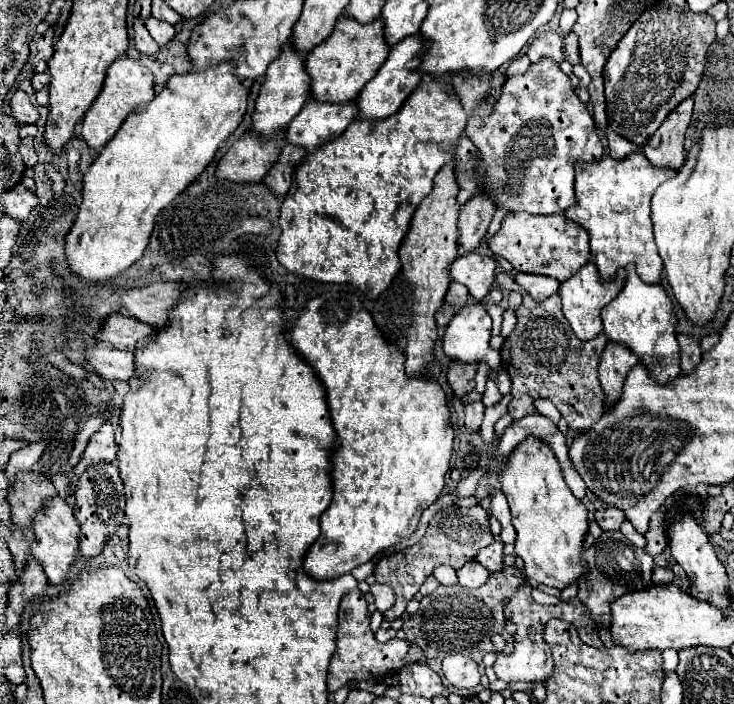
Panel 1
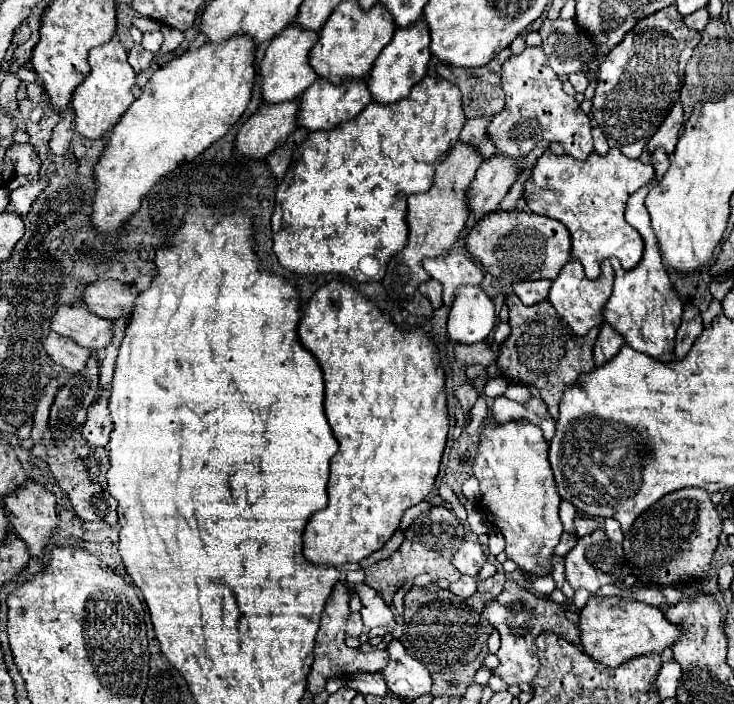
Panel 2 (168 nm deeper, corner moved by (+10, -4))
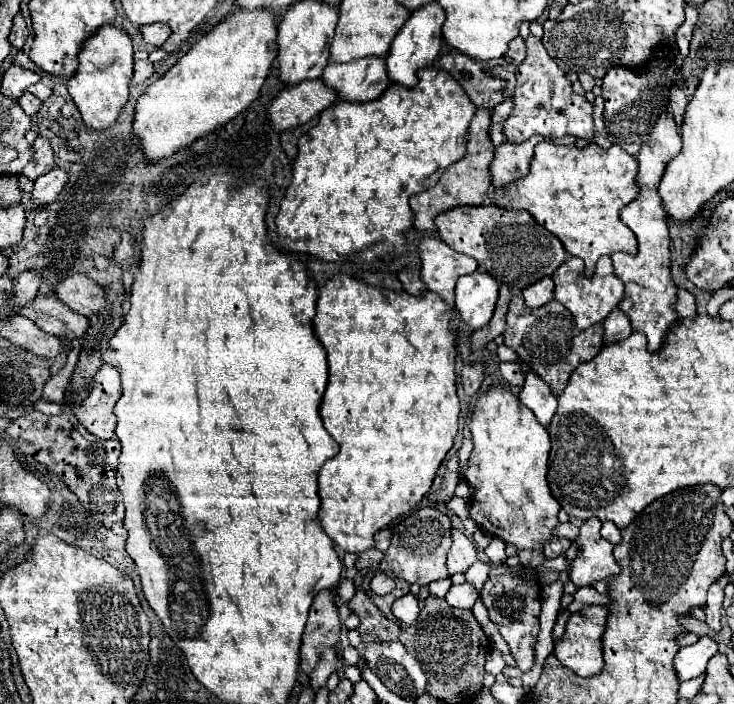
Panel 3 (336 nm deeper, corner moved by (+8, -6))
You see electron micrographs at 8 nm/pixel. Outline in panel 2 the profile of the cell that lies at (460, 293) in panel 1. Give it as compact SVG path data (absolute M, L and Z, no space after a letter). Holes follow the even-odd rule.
M436 280L426 282L424 286L420 286L420 292L432 302L434 308L442 306L442 284L440 282L436 282Z

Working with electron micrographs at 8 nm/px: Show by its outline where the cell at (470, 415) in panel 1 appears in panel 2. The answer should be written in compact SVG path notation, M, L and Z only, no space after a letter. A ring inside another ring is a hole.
M464 382L464 384L456 390L456 398L460 400L460 406L462 406L464 414L468 414L470 408L474 406L476 398L478 398L478 392L476 392L476 388L474 388L470 382Z

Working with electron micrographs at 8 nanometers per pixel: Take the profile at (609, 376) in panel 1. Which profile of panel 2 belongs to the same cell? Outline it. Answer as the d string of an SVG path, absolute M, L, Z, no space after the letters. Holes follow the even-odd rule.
M604 324L600 328L600 334L594 344L594 364L596 366L606 364L608 360L612 360L618 354L618 350L622 346L624 346L624 340L620 338L620 334L616 334L616 330L612 330L612 326Z

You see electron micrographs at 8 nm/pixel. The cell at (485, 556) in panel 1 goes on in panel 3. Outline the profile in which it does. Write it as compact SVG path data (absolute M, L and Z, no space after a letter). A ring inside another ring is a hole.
M452 528L452 546L448 550L450 576L454 576L456 572L466 572L476 560L478 556L476 556L476 546L472 544L472 540L468 540L460 530Z

